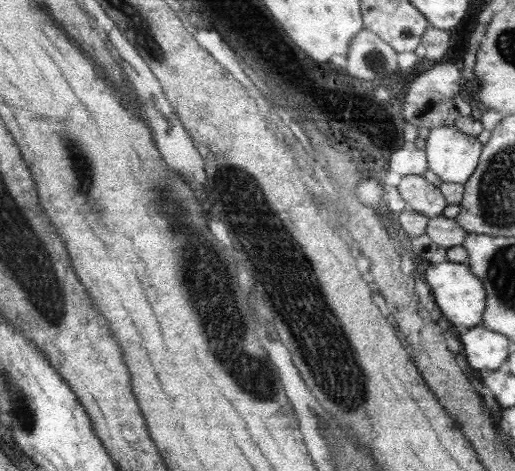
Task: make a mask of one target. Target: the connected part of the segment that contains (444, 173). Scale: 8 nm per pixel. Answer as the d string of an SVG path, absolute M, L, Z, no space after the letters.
M440 126L427 133L424 151L428 168L442 182L468 181L481 161L486 142L460 132L455 126Z

